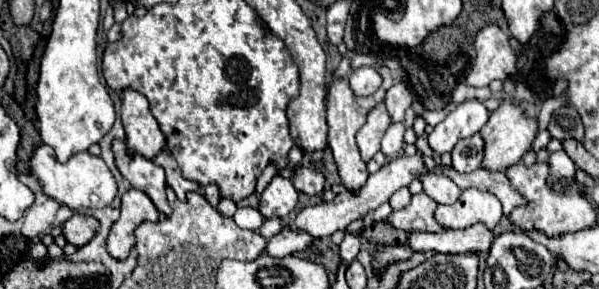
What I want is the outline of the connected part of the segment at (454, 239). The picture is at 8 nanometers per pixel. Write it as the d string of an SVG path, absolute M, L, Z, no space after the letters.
M476 222L474 226L454 230L454 228L444 228L438 234L418 234L410 232L408 234L408 246L412 250L434 250L434 252L484 252L492 246L496 238L496 232L490 230L488 226L482 226L482 222Z

